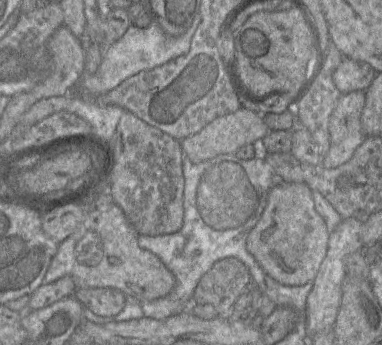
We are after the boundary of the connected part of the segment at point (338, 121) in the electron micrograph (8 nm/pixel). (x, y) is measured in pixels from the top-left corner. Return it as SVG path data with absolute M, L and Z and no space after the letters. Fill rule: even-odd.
M365 91L342 94L329 121L330 146L322 160L326 169L346 163L366 139L361 125Z

